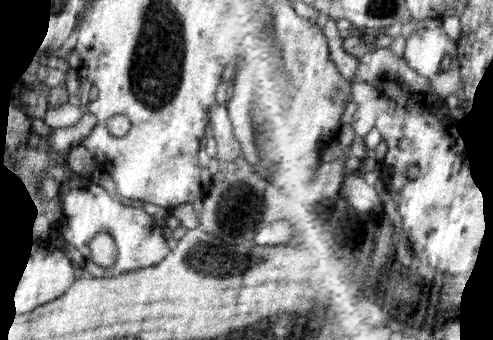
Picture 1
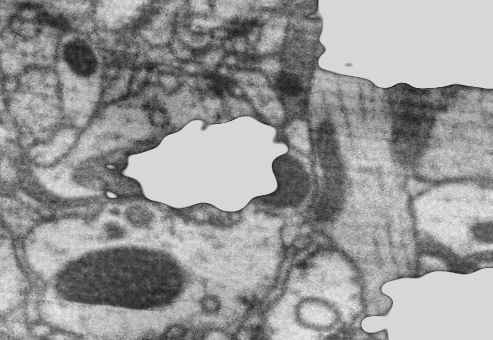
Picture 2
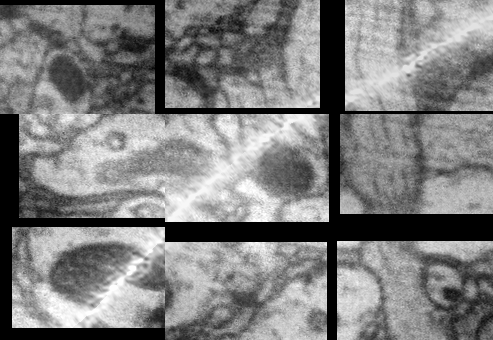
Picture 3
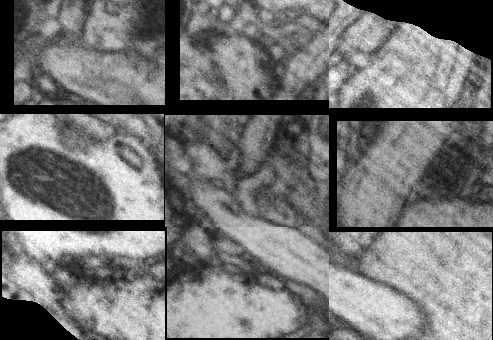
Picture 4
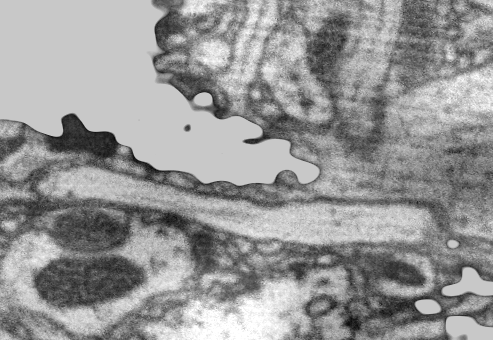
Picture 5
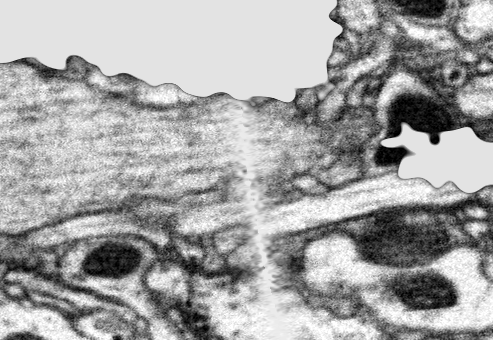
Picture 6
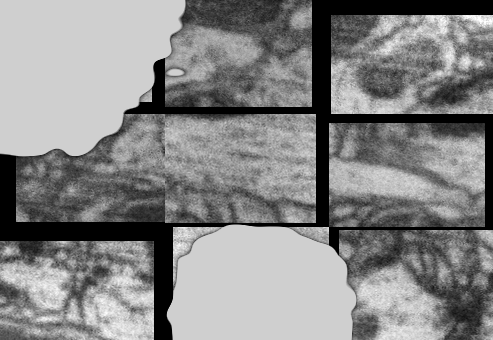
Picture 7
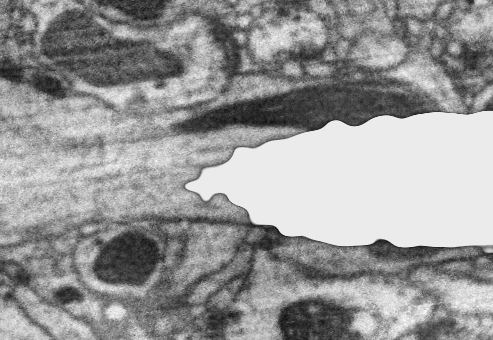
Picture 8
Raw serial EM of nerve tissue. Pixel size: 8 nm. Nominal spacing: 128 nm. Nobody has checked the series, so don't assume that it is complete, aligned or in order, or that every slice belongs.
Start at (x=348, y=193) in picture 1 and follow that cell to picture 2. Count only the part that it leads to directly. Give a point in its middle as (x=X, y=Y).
(x=272, y=35)

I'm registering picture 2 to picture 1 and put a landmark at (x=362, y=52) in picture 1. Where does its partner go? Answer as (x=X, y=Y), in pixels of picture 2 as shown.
(x=125, y=63)

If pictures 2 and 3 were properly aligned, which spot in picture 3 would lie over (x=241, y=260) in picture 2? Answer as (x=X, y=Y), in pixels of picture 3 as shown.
(x=246, y=270)

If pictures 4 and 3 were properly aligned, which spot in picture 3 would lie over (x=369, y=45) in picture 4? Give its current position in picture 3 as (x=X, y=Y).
(x=281, y=3)

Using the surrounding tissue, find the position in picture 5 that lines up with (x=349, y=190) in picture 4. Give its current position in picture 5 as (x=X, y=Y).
(x=335, y=134)

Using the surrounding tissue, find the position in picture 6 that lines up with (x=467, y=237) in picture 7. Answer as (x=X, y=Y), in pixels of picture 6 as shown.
(x=198, y=227)

